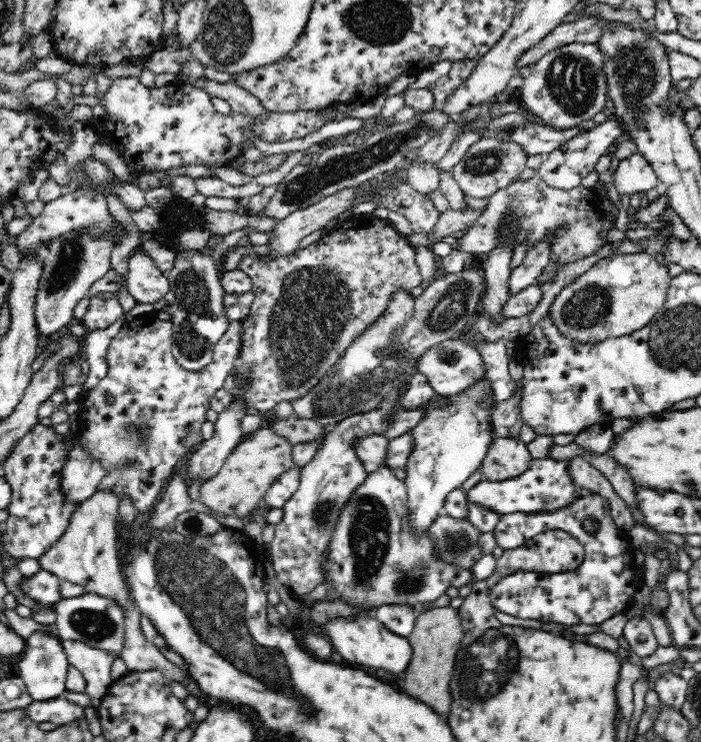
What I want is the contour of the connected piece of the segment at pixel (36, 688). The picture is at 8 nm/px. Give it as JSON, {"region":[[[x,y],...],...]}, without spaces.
{"region":[[[36,631],[28,638],[28,654],[18,668],[18,676],[24,681],[26,691],[33,701],[46,702],[63,697],[67,690],[67,667],[69,666],[62,643],[58,637],[44,631]]]}

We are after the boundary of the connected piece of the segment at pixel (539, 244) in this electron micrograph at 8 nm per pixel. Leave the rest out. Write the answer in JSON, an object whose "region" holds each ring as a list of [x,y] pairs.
{"region":[[[559,223],[556,227],[550,228],[542,238],[532,243],[522,264],[516,267],[510,278],[510,289],[512,293],[523,290],[528,286],[536,284],[536,278],[551,261],[553,246],[561,235],[570,227],[570,223]]]}

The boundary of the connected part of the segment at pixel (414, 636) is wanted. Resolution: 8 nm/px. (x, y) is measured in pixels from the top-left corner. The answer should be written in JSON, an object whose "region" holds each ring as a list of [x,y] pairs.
{"region":[[[447,605],[417,613],[413,632],[407,639],[411,647],[411,660],[404,670],[403,692],[418,697],[440,714],[447,713],[450,706],[449,681],[464,638],[465,631],[458,608]]]}

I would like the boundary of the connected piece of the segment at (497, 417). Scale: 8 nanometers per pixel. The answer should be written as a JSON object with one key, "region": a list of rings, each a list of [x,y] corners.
{"region":[[[514,380],[514,388],[510,398],[495,404],[494,416],[495,435],[497,438],[520,438],[520,430],[525,424],[522,419],[522,397],[524,396],[524,381]]]}

